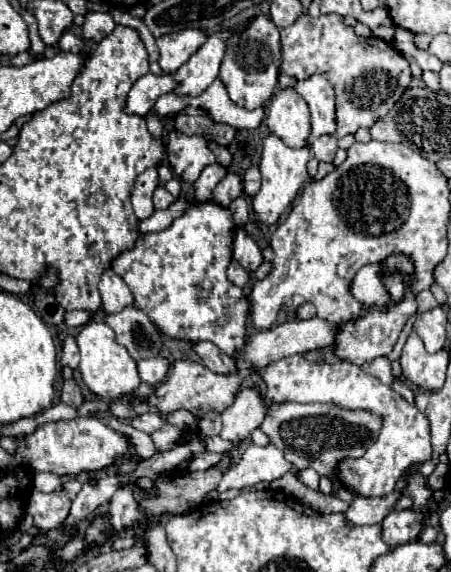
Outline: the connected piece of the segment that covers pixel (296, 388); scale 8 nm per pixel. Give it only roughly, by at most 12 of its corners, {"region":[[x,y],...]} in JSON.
{"region":[[284,357],[256,369],[268,403],[336,403],[384,419],[356,495],[382,497],[432,455],[428,419],[362,367]]}

